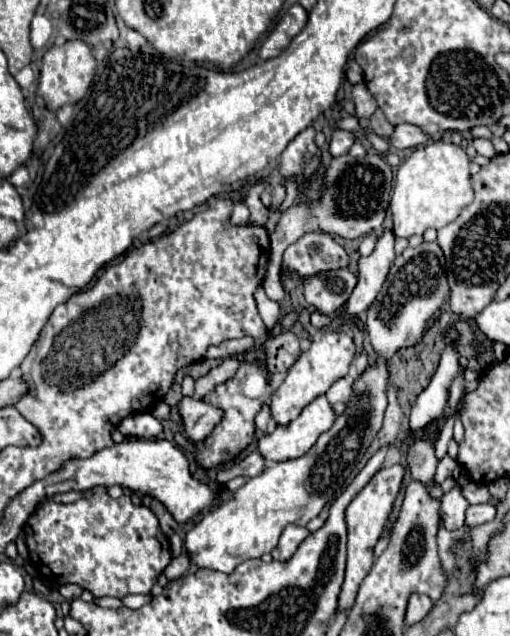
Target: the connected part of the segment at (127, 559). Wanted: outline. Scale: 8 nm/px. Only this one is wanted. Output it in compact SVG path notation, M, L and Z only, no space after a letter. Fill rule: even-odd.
M103 486L94 487L90 497L82 497L74 503L56 503L44 499L36 507L36 511L28 517L24 533L30 551L30 561L42 573L42 577L46 577L56 587L66 583L76 583L82 589L92 591L96 597L110 595L122 599L130 593L150 593L158 575L172 561L170 543L166 535L162 535L156 515L144 505L136 507L130 501L130 497L112 499L107 488ZM98 523L102 523L102 547L98 547Z

